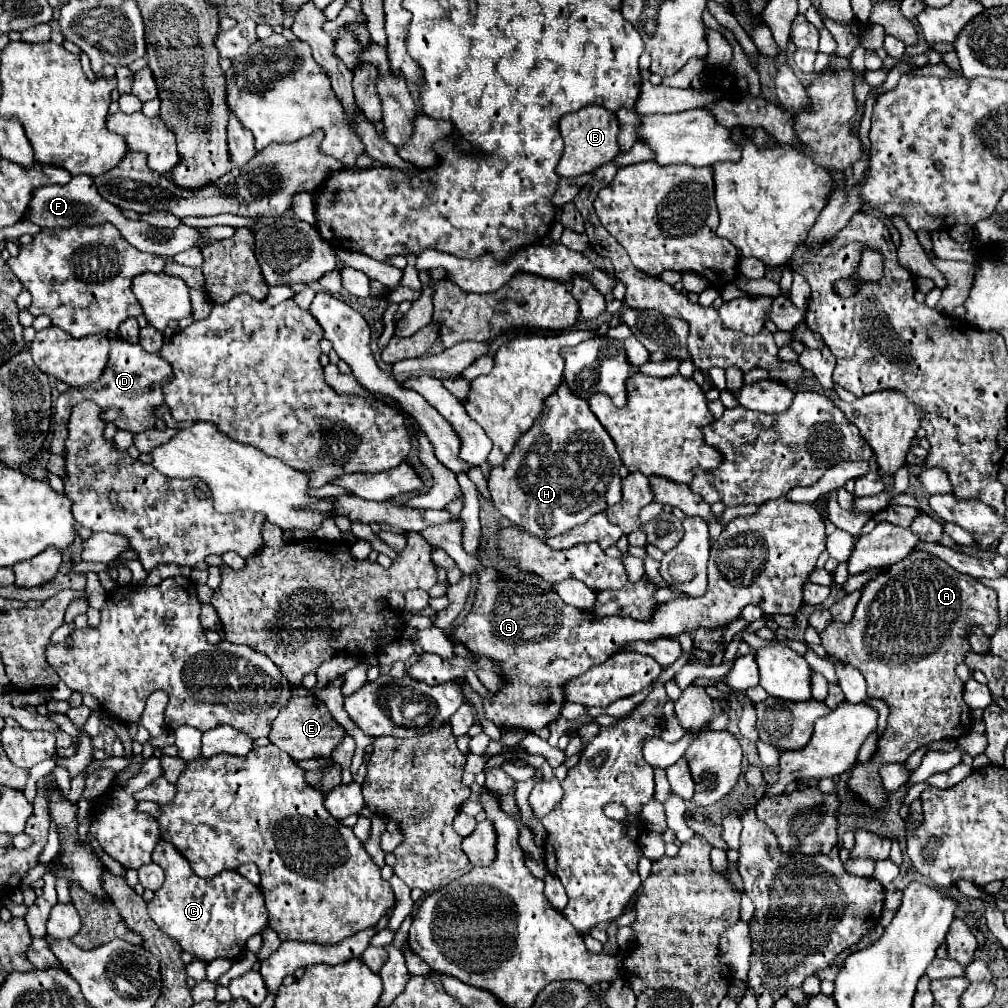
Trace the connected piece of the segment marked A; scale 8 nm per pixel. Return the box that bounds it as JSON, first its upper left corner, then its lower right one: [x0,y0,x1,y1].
[822,551,1000,807]

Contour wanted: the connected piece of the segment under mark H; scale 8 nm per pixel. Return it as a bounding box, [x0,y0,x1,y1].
[488,381,620,539]

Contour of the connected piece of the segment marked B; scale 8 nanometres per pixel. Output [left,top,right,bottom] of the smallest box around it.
[556,105,620,177]

